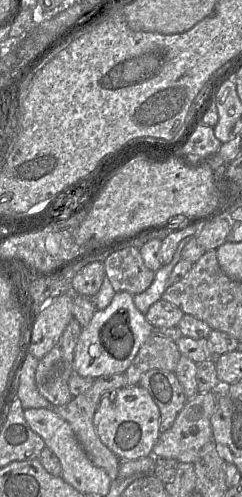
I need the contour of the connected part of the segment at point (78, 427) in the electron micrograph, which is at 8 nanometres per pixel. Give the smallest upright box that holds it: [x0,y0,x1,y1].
[51,373,127,480]

